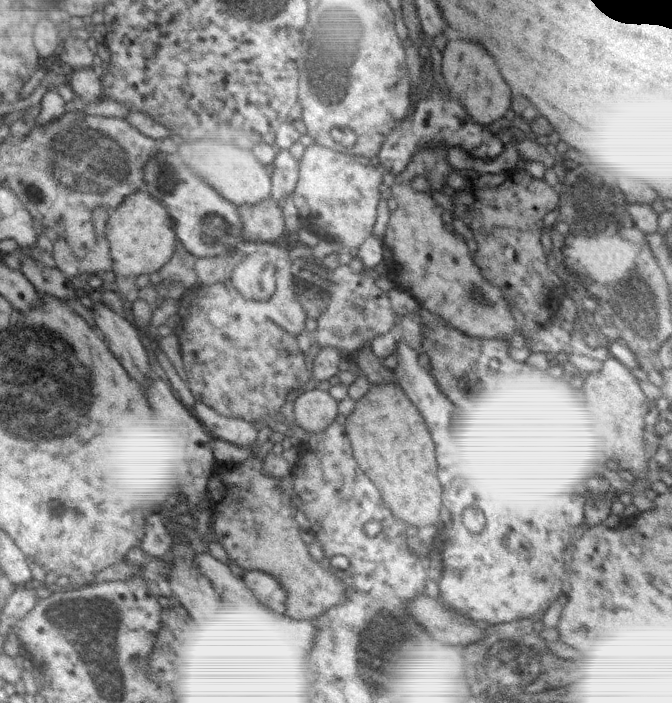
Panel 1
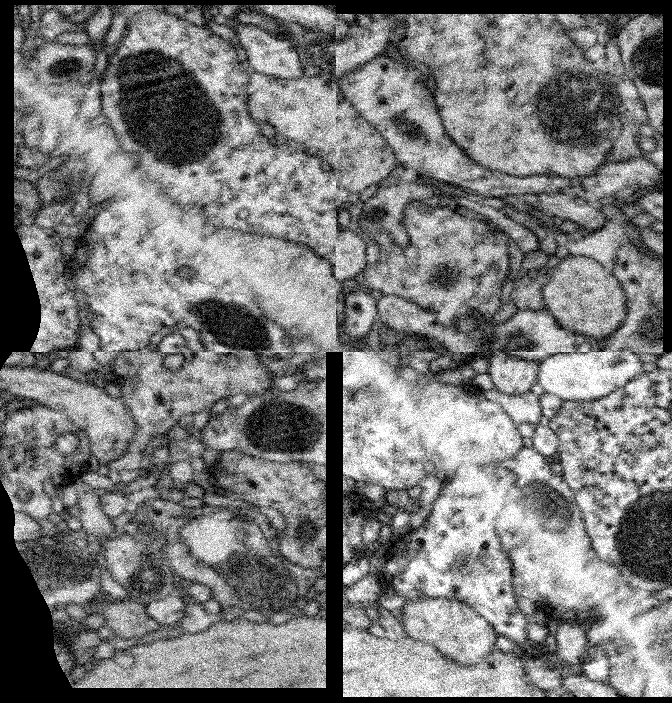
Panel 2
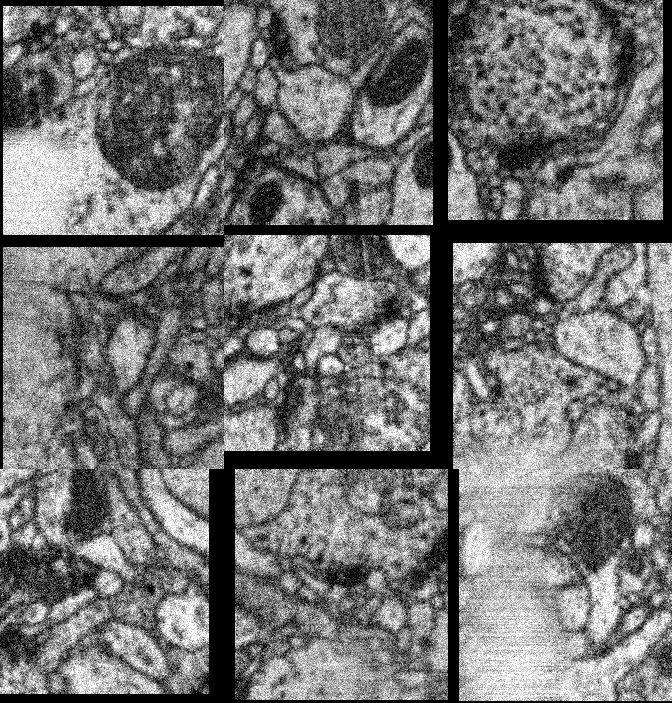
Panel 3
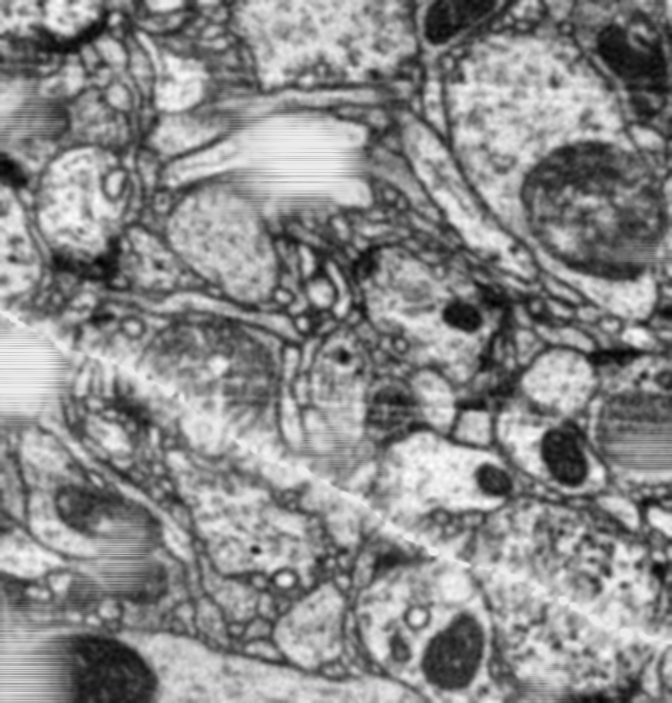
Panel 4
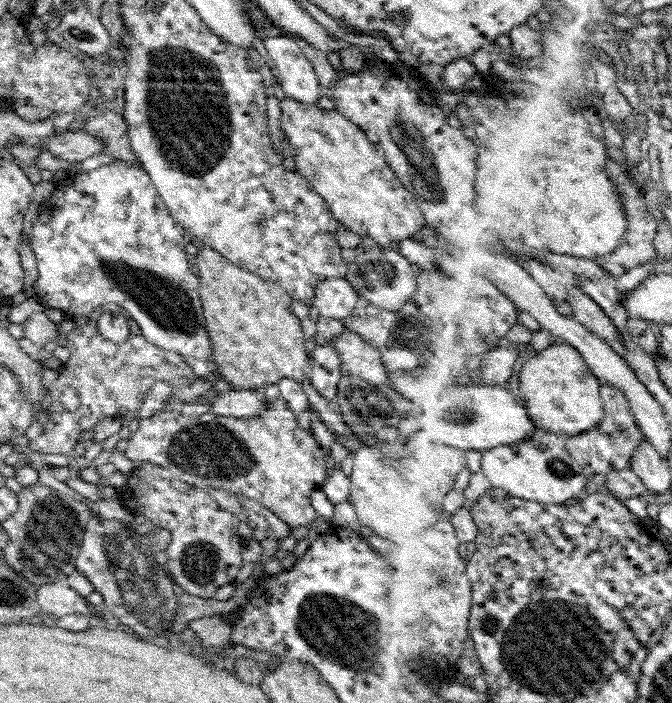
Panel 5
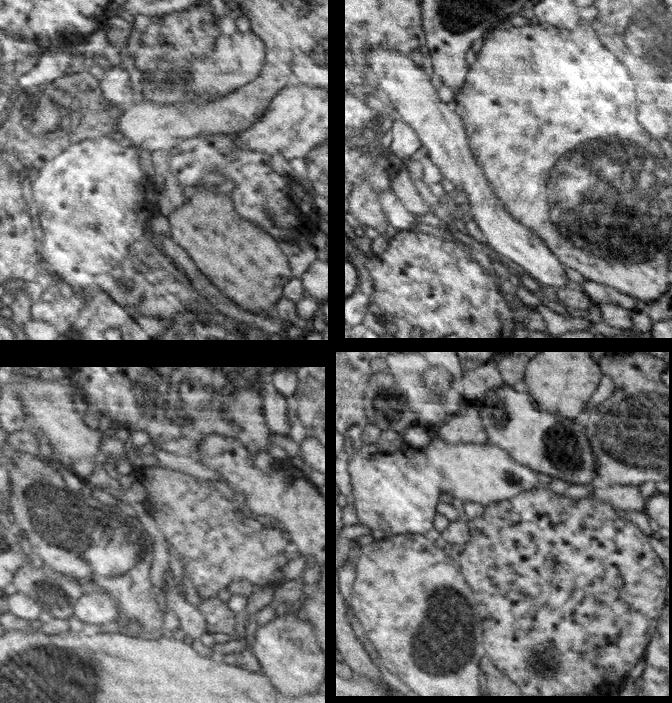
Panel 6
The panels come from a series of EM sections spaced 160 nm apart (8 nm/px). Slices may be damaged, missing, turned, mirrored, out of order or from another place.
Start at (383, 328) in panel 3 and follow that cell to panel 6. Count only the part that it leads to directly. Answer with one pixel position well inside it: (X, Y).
(312, 453)

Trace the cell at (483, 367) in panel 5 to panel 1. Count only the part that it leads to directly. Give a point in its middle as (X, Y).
(178, 268)

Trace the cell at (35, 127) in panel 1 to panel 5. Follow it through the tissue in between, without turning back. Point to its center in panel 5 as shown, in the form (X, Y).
(609, 448)

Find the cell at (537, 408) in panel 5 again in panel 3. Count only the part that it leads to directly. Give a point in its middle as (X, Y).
(316, 101)

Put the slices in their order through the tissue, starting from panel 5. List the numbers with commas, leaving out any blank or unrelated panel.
5, 2, 1, 6, 4, 3

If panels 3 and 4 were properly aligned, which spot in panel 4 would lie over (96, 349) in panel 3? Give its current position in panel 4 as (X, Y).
(381, 110)

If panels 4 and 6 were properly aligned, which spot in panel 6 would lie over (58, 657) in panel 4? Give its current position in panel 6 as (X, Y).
(37, 668)

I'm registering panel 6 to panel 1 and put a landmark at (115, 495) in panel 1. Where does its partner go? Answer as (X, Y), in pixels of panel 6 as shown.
(499, 124)

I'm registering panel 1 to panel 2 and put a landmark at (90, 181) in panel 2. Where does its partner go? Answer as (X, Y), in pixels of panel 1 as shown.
(495, 651)

